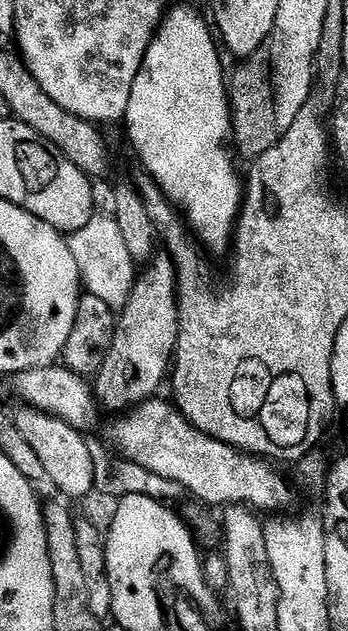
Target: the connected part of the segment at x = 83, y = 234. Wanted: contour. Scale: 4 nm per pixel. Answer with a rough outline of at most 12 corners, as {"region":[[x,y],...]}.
{"region":[[95,214],[68,241],[84,291],[124,308],[135,262],[117,221]]}

